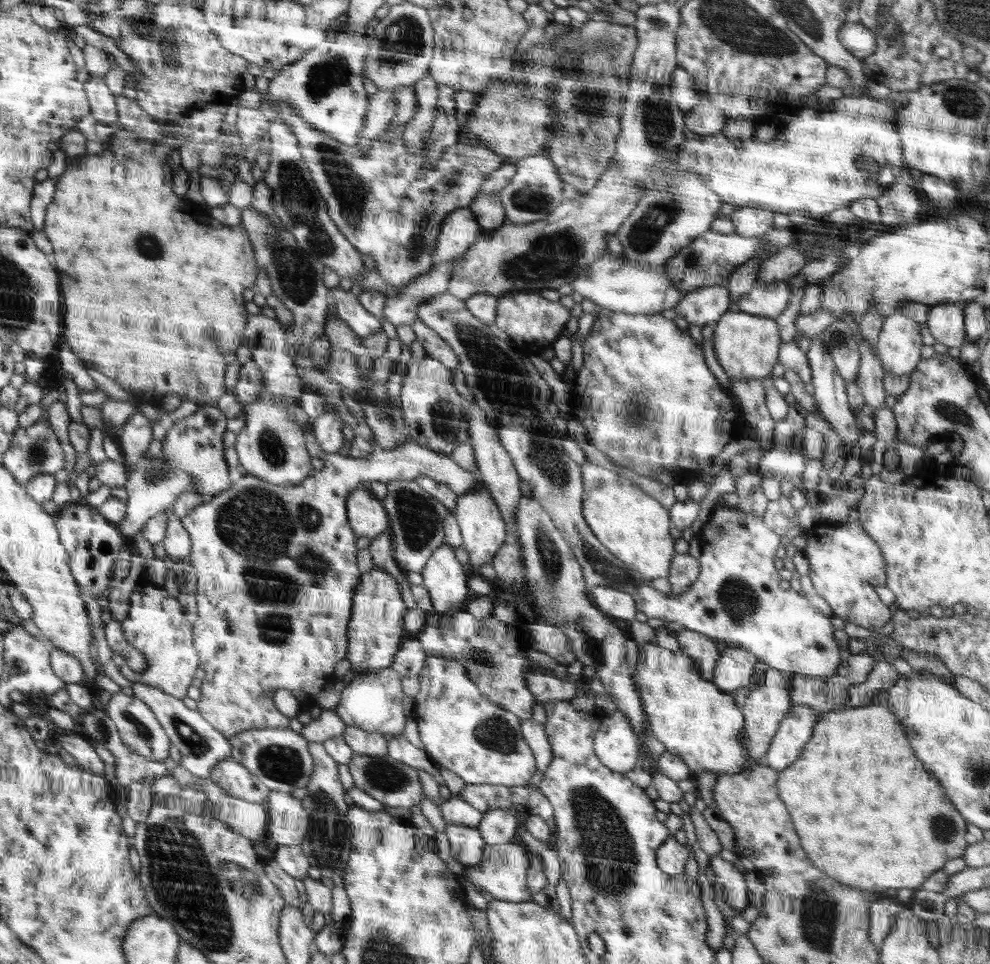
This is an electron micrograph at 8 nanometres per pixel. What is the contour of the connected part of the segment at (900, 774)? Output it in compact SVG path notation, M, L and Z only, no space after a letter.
M882 697L867 706L818 715L804 750L788 769L779 772L776 780L779 797L790 813L804 852L815 867L842 885L857 889L871 892L888 888L918 890L946 862L963 856L969 843L967 820L948 802L944 788L912 752L905 728L888 710Z

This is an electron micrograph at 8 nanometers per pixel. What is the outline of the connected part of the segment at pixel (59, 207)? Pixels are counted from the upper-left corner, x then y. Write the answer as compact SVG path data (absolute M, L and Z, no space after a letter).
M213 106L210 108L204 108L200 111L196 111L187 117L180 117L178 121L174 121L172 123L167 123L165 128L171 132L173 135L168 135L163 138L163 141L149 141L148 139L142 138L138 136L135 131L129 131L128 129L120 129L115 134L113 134L109 138L109 145L106 147L100 154L87 155L84 154L79 158L77 163L70 168L64 170L64 173L60 174L55 182L56 192L54 194L54 198L52 202L47 206L46 209L46 220L44 220L44 233L46 233L46 238L52 243L54 246L54 262L56 262L56 270L60 270L60 278L64 278L64 302L68 302L68 318L64 318L64 340L66 340L72 352L78 356L78 358L83 359L85 362L90 360L92 362L92 367L98 370L98 372L102 372L108 376L108 378L114 379L114 382L118 382L123 389L126 389L130 394L136 396L136 398L140 398L144 396L144 394L148 394L148 398L152 398L152 396L162 396L162 394L166 395L168 393L178 394L178 396L184 400L191 400L197 403L199 406L203 405L215 405L219 401L219 398L224 394L224 370L226 370L226 366L230 364L230 362L234 362L236 360L236 350L240 348L240 344L242 344L242 340L244 340L244 326L247 326L246 318L248 318L248 312L246 312L246 308L244 308L244 298L242 298L242 292L244 290L248 290L248 288L254 288L254 280L256 280L256 260L253 254L251 239L248 236L248 232L244 230L244 225L238 224L237 226L228 227L222 225L219 221L215 221L213 218L204 218L199 216L192 216L192 211L189 214L182 214L184 210L182 208L178 208L180 206L180 198L174 194L174 190L172 190L172 170L170 170L170 166L166 164L166 157L172 153L172 151L179 151L180 146L182 146L183 142L188 142L188 140L193 143L199 145L202 142L207 142L209 139L214 140L217 138L217 135L221 133L220 125L222 124L222 119L226 117L227 107L224 106Z

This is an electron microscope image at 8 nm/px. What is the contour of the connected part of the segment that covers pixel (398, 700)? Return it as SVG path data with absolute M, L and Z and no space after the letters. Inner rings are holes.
M388 667L378 672L367 672L356 676L344 687L335 712L345 726L358 726L368 732L399 735L404 730L407 714L403 711L401 678Z

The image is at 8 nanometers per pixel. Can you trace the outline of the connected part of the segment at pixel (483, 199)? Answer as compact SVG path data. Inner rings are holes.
M484 194L469 204L476 222L482 230L493 231L506 223L504 207L497 194Z

